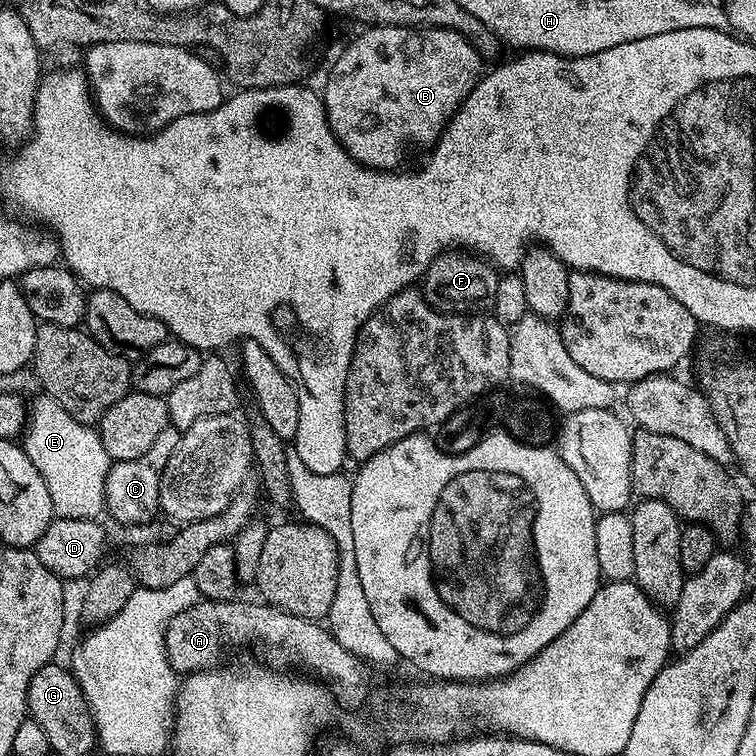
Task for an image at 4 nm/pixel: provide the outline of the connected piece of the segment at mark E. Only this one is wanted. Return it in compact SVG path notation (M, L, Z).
M40 394L36 405L27 413L27 427L22 433L24 453L34 462L46 490L50 490L52 511L62 518L94 520L105 511L106 476L113 460L102 446L102 438L95 427L78 422L66 414L56 399Z

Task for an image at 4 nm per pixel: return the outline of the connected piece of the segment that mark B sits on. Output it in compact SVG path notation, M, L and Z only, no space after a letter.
M382 24L379 26L365 27L365 32L357 40L352 40L348 44L348 49L337 58L332 64L332 73L328 76L328 81L322 87L322 99L326 118L330 122L330 130L338 138L338 142L347 150L353 160L360 164L365 164L367 168L377 170L392 170L397 167L396 164L404 156L407 148L412 148L415 144L425 144L431 146L436 143L439 135L443 132L448 121L462 106L462 102L474 90L474 86L480 81L482 67L480 60L482 54L476 48L472 41L467 40L462 34L450 30L449 28L399 28L396 24Z

